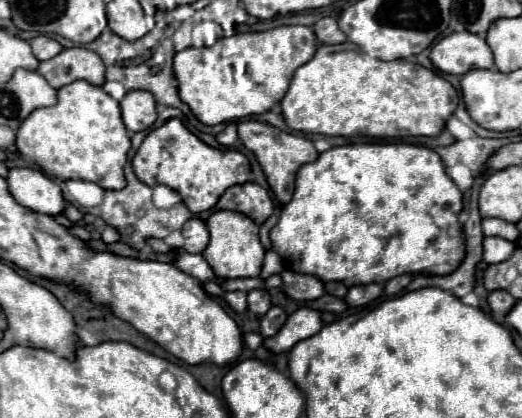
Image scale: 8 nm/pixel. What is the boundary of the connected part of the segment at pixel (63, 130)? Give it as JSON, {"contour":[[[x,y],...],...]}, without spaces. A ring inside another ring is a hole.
{"contour":[[[74,81],[58,89],[58,103],[52,107],[32,111],[16,131],[16,147],[20,155],[26,159],[34,159],[36,165],[50,177],[56,179],[82,179],[100,185],[102,189],[122,189],[124,187],[124,173],[122,167],[128,157],[130,137],[120,117],[118,101],[112,99],[102,87],[90,85],[88,81]]]}

